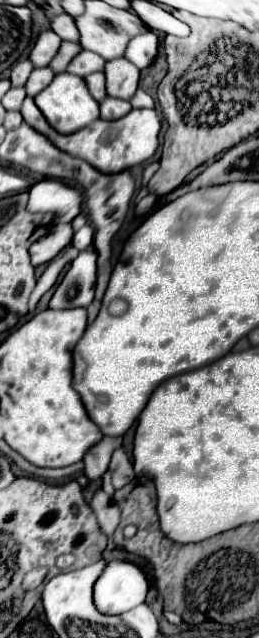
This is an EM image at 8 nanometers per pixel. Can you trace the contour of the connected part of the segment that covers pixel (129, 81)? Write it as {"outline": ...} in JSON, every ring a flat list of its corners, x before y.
{"outline":[[114,58,106,62,104,68,106,74,106,92,108,96,130,100,138,88,140,70,130,64,126,58]]}

